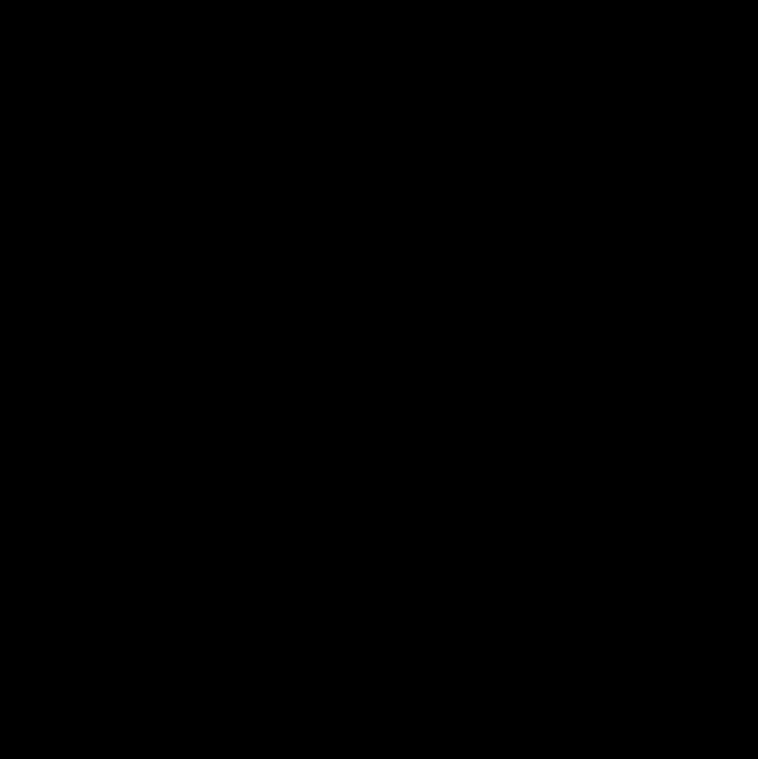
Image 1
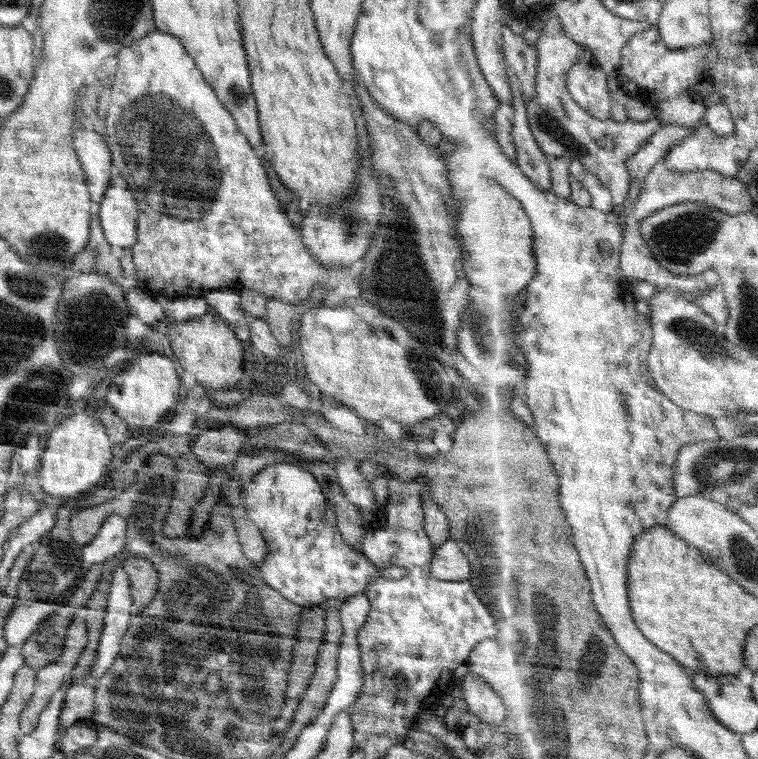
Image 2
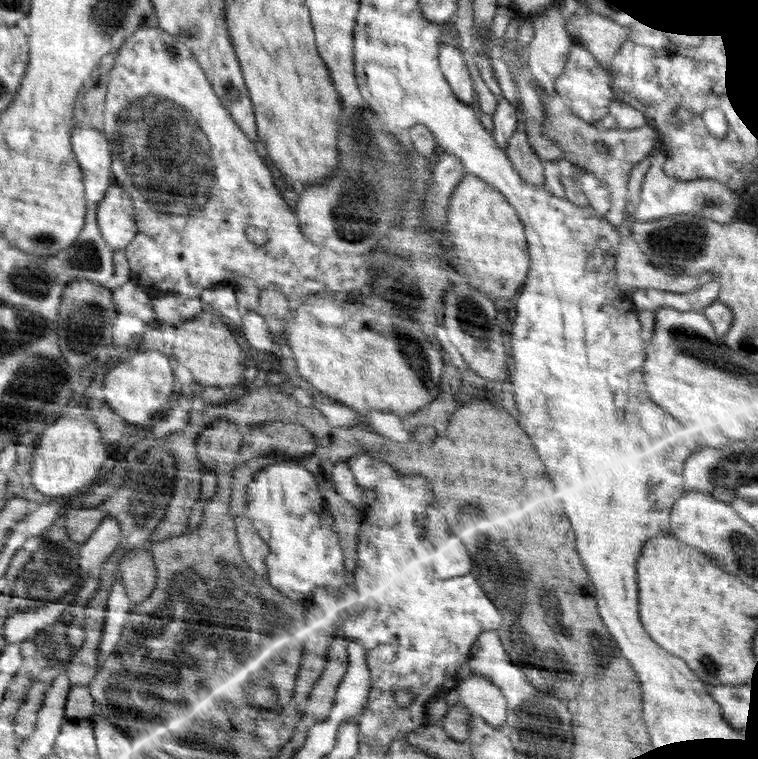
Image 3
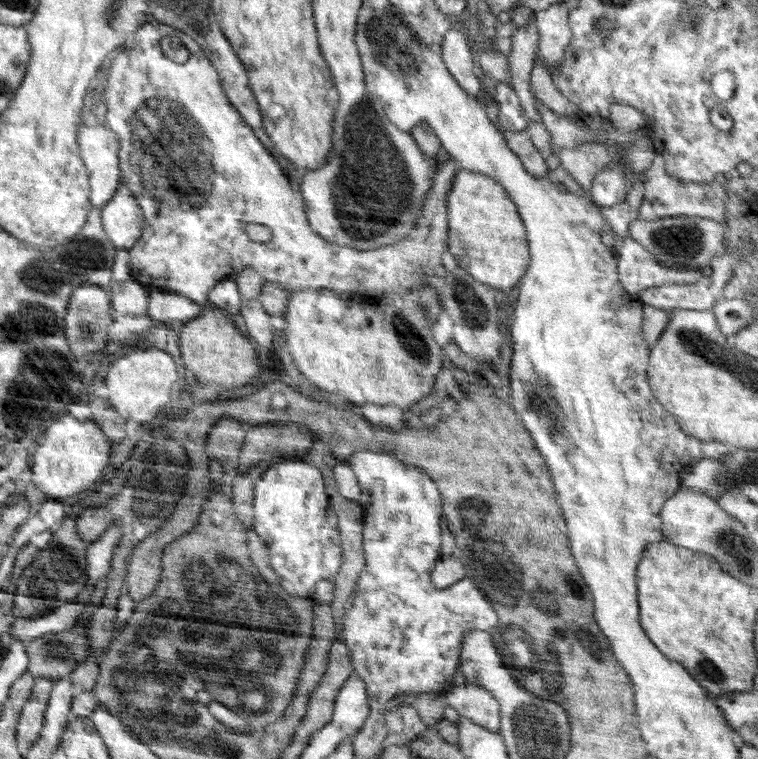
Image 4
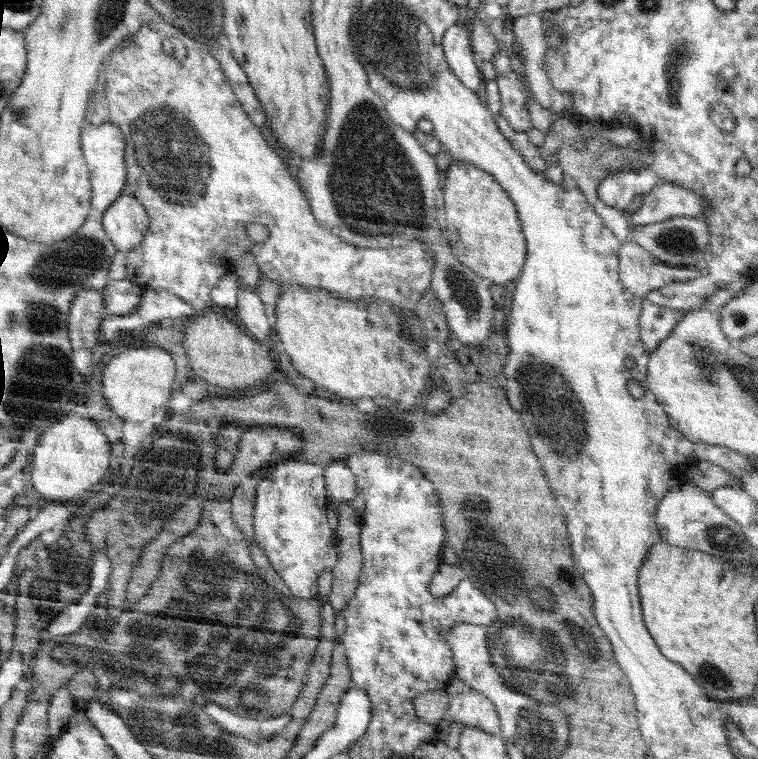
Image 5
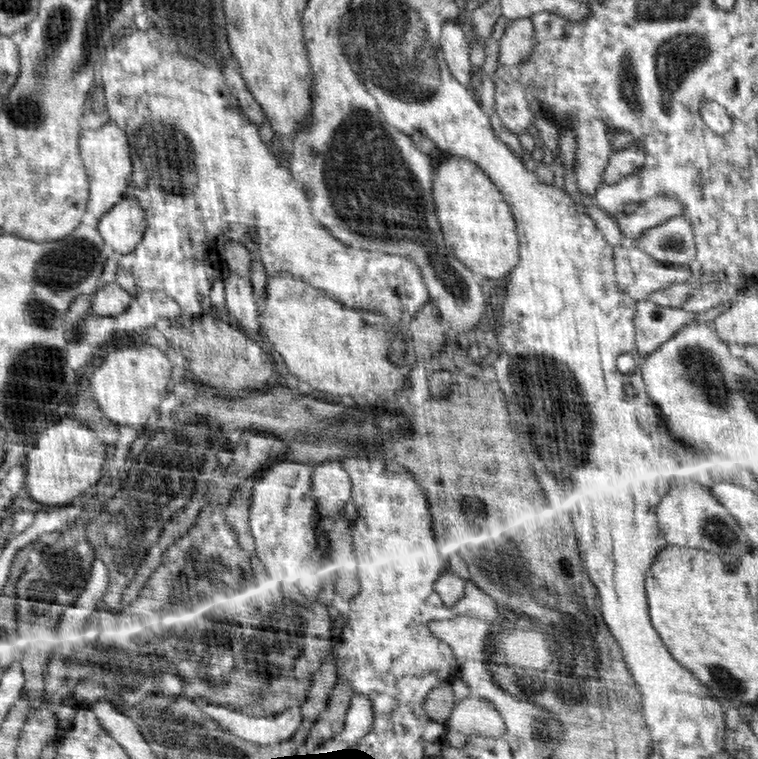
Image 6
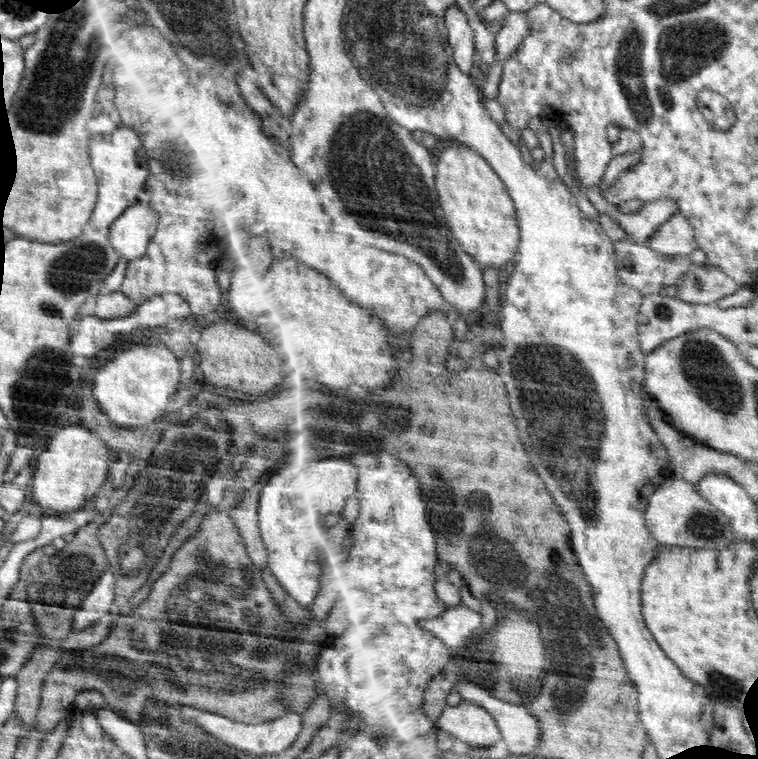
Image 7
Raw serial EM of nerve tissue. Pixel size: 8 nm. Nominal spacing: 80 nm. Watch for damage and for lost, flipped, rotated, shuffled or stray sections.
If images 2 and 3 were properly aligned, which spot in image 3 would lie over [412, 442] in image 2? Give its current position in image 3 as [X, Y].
[407, 439]

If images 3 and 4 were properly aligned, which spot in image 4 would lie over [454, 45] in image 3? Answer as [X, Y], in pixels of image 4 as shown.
[458, 43]

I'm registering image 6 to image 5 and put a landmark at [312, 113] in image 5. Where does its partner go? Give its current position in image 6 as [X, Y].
[307, 114]

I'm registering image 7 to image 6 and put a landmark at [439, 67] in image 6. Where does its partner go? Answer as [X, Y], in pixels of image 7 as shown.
[442, 62]

